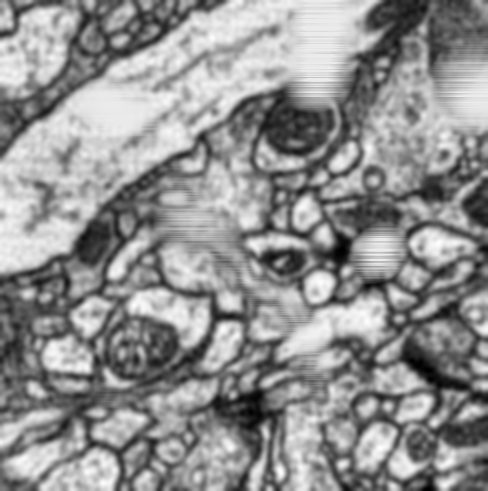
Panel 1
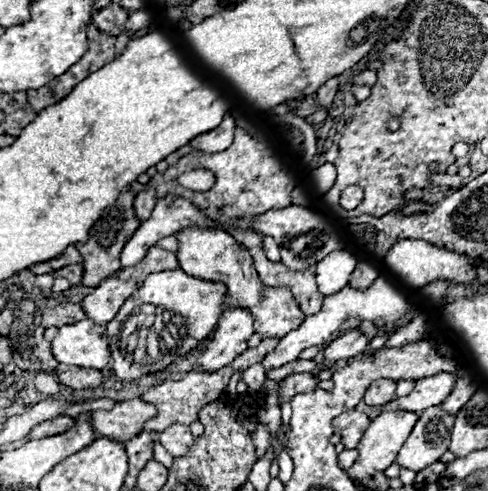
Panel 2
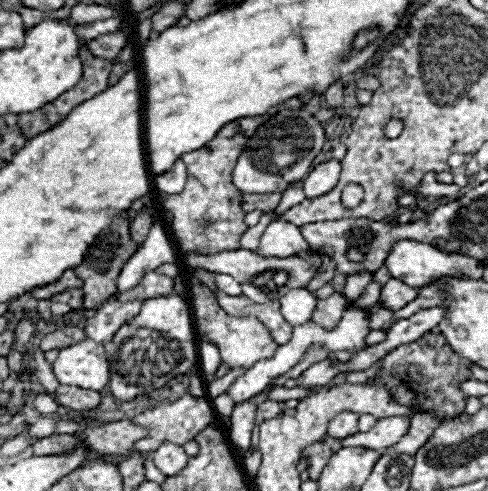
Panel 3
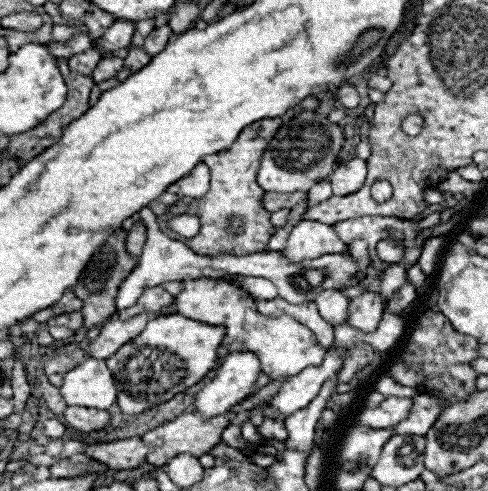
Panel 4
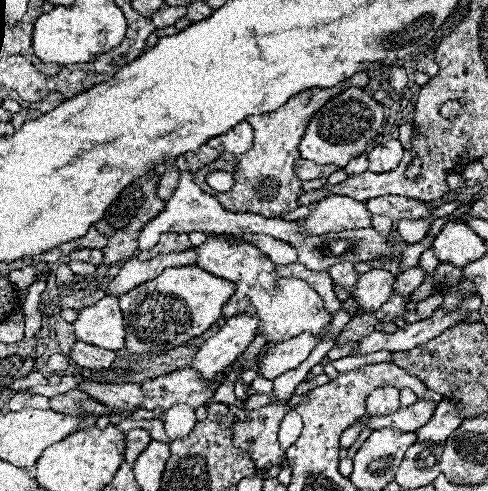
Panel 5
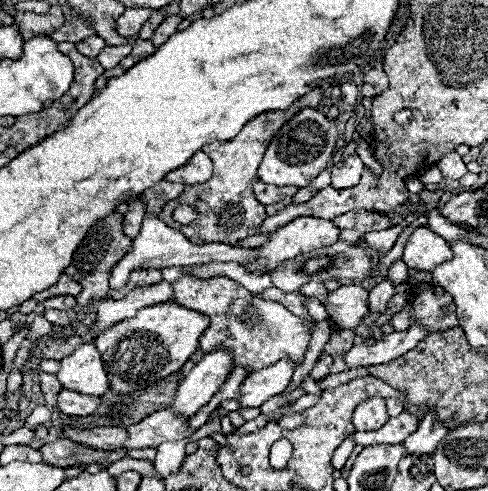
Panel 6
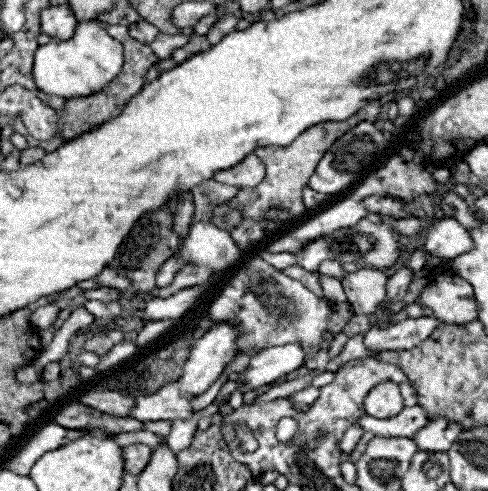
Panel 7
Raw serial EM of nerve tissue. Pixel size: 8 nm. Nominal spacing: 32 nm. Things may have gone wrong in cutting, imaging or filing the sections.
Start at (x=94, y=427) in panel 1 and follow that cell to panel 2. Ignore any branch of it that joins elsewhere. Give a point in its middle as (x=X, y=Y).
(x=126, y=420)

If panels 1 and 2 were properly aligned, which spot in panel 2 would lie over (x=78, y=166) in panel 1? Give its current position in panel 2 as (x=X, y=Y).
(x=94, y=150)

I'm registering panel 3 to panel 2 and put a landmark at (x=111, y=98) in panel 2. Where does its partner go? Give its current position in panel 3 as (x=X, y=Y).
(x=104, y=126)

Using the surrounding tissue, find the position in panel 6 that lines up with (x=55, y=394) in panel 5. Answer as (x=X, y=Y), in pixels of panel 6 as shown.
(x=44, y=444)

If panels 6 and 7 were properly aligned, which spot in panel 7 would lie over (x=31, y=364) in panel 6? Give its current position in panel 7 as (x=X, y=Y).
(x=69, y=353)

